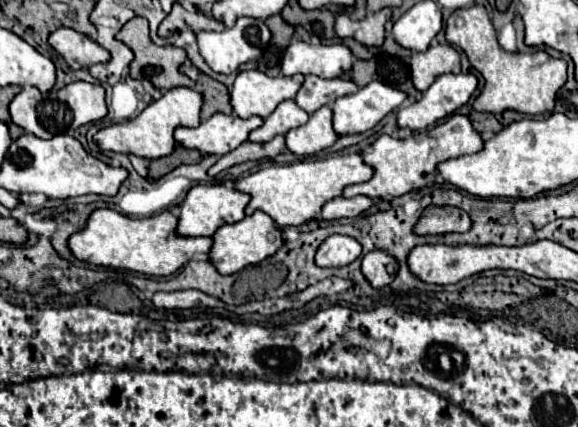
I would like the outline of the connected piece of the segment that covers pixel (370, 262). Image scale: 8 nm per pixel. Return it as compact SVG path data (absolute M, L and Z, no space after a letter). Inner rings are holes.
M373 250L373 252L363 256L361 270L363 270L365 278L375 288L381 288L381 286L393 282L395 274L397 274L397 268L399 268L397 258L391 256L389 252L385 252L385 250Z

